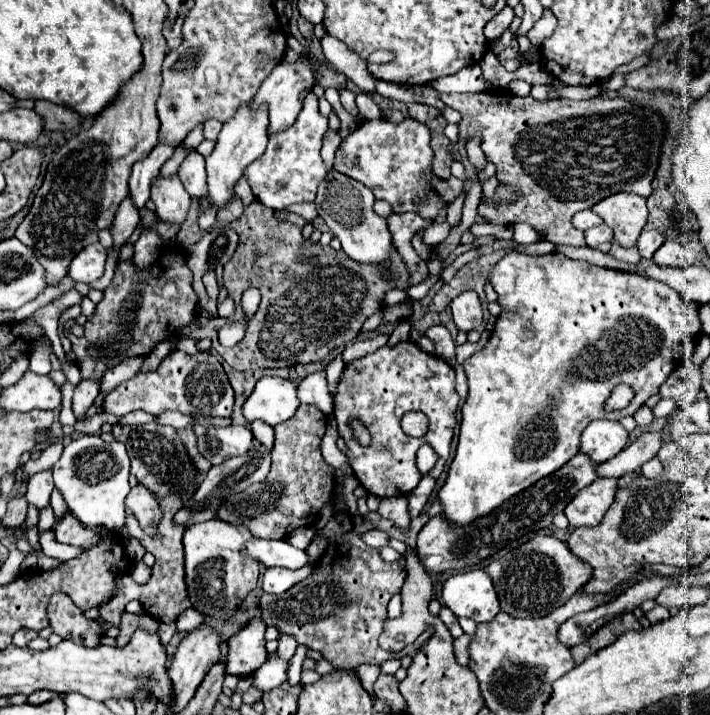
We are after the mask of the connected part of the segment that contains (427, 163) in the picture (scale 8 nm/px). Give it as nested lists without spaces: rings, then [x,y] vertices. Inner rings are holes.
[[[382,118],[362,122],[336,150],[334,168],[364,186],[368,186],[378,200],[392,204],[396,214],[418,212],[420,206],[428,204],[428,198],[436,192],[430,178],[434,152],[430,148],[430,130],[422,122],[404,118],[400,124],[386,122]],[[414,196],[422,202],[414,204]]]

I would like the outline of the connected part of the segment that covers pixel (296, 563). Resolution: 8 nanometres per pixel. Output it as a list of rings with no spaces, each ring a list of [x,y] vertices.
[[[256,538],[252,542],[248,542],[242,550],[246,556],[252,556],[256,560],[260,560],[264,566],[272,568],[272,566],[284,566],[284,568],[300,568],[306,566],[310,562],[310,556],[306,550],[296,548],[292,544],[288,544],[286,540],[264,540],[264,538]]]

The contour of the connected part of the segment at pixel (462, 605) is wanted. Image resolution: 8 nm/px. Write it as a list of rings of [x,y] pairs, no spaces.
[[[484,568],[450,576],[442,586],[442,598],[456,616],[468,616],[478,624],[490,622],[500,612],[492,578]]]

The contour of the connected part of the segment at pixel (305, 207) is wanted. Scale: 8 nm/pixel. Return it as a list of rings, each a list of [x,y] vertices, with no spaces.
[[[312,202],[312,204],[296,204],[296,206],[292,206],[292,208],[284,210],[284,212],[296,212],[296,214],[300,214],[304,220],[314,220],[314,218],[318,216],[318,210],[316,210],[316,204],[314,204],[314,202]]]

